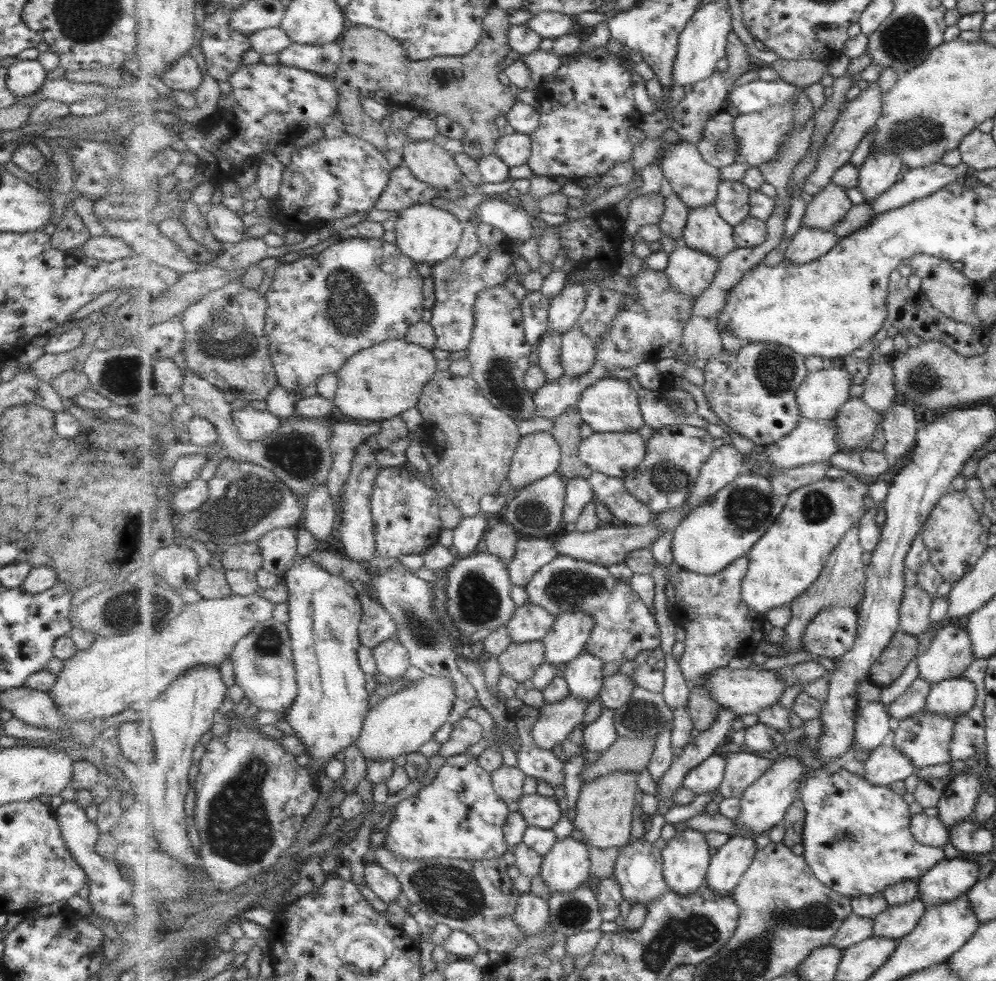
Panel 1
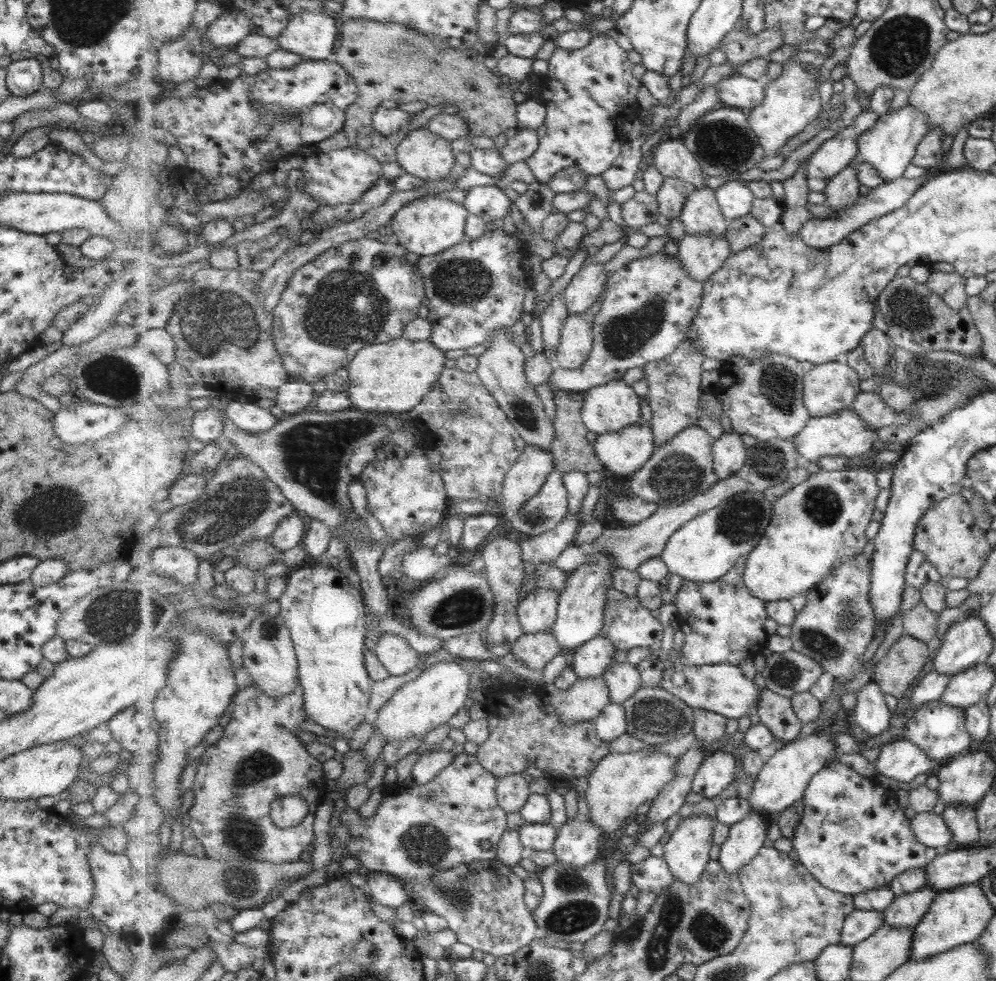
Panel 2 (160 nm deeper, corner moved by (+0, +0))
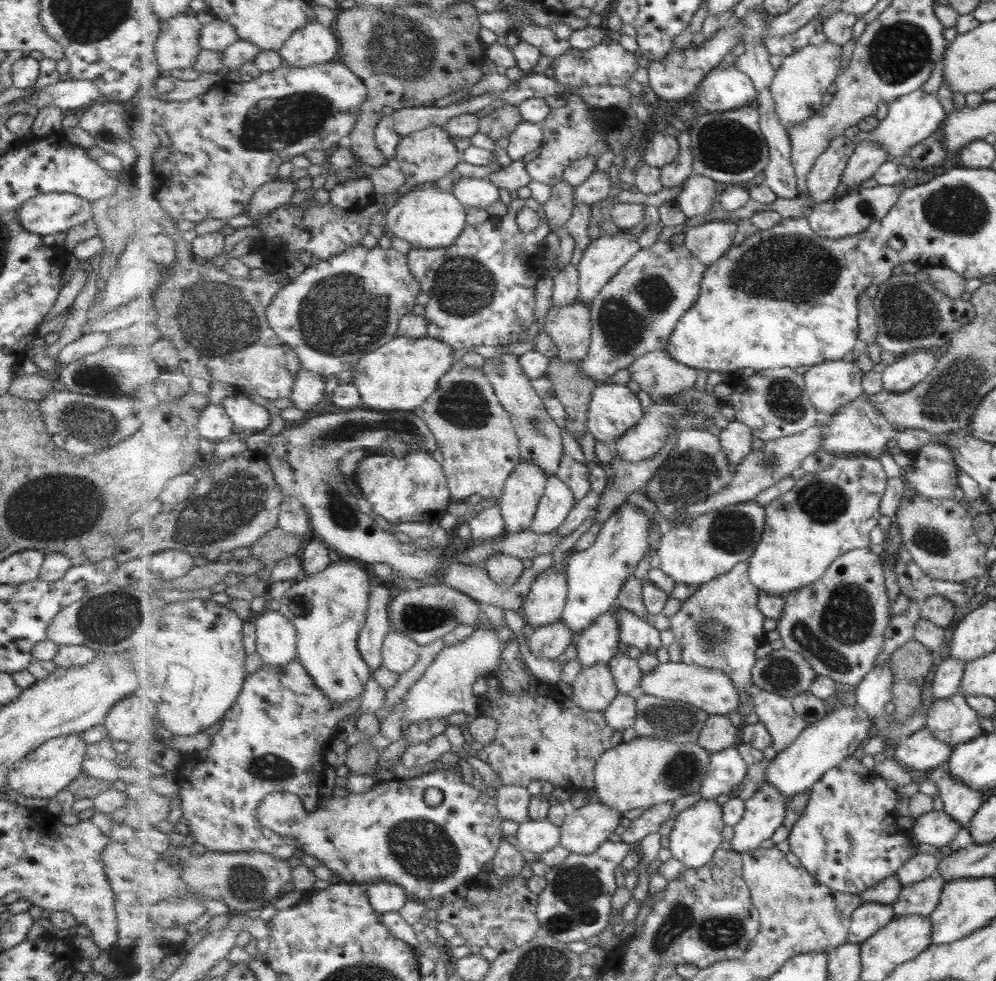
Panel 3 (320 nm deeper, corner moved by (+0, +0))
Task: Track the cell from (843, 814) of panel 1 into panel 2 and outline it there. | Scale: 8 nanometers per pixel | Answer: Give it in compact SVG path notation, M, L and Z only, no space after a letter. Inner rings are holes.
M836 758L819 771L807 787L804 797L805 813L792 840L799 862L827 889L845 895L859 895L887 888L902 872L925 868L940 852L925 844L912 832L905 810L897 802L895 789L885 785L881 778L865 777Z

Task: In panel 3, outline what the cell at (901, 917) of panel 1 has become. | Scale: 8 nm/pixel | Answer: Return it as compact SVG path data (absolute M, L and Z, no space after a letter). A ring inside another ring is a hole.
M939 874L905 886L893 904L894 916L923 915L929 917L941 898L944 886L945 882Z

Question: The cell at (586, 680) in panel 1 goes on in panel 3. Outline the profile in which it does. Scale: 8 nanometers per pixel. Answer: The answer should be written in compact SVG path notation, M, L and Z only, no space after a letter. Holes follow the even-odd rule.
M609 611L576 637L577 658L584 667L607 665L619 654L619 644L622 642L619 627L615 612Z

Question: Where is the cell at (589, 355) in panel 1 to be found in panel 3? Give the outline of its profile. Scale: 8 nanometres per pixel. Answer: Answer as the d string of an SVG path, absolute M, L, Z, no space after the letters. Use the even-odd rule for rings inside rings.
M579 301L562 307L552 306L546 312L544 330L559 350L558 357L563 362L582 362L592 346L592 314L587 305Z

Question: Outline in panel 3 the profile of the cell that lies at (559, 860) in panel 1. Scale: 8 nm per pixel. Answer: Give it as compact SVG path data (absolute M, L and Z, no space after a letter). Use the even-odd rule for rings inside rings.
M601 800L594 803L588 802L581 808L575 810L570 808L565 823L560 827L561 844L571 854L593 854L603 842L609 841L609 836L621 825L622 814L611 806L603 804Z

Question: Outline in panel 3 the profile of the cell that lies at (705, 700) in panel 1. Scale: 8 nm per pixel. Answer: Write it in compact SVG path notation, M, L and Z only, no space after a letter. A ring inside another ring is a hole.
M710 714L697 743L714 753L735 747L740 740L740 729L732 723L728 715Z

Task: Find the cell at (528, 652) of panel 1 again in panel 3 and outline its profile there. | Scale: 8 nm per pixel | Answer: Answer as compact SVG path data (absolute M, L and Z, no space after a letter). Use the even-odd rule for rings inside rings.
M559 621L535 628L527 644L536 657L555 659L565 654L565 650L576 641L576 637L567 623Z

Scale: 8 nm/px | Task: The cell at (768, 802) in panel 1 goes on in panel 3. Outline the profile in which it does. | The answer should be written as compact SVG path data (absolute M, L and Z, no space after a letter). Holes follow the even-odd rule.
M858 704L843 705L837 707L836 711L829 711L823 720L808 724L789 748L777 753L768 765L763 781L775 785L789 798L809 792L827 771L838 767L851 754L855 754L859 747L870 741L869 734L873 725L871 715Z

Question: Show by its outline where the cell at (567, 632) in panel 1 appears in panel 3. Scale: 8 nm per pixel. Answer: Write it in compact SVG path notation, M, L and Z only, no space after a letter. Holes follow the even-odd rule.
M625 503L604 523L591 548L567 555L565 570L570 595L562 621L576 636L595 623L599 616L615 609L623 585L635 574L639 563L649 552L649 524L651 520L639 506Z

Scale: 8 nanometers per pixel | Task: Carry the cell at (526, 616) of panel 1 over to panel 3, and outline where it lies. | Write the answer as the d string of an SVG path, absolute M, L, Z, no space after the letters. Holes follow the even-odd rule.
M548 568L543 571L531 585L530 596L522 606L526 623L537 628L562 621L569 595L566 570L561 572Z

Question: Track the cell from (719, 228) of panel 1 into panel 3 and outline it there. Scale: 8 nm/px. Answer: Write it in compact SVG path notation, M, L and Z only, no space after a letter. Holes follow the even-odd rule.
M699 173L691 175L683 184L682 191L675 198L688 218L707 214L717 198L717 181Z

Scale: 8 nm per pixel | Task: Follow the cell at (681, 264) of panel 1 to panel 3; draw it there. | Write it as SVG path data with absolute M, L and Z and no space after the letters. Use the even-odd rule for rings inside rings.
M739 220L707 221L685 230L687 248L707 266L714 265L730 250L738 231Z

